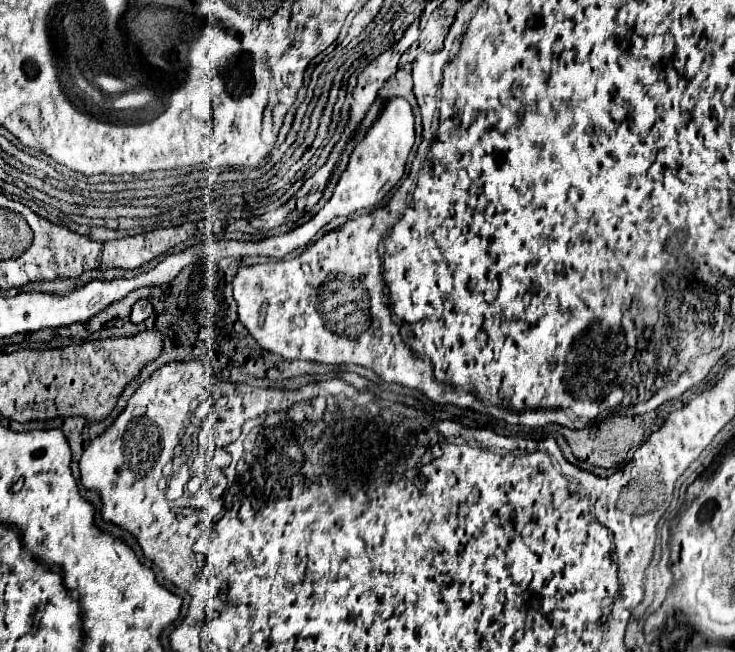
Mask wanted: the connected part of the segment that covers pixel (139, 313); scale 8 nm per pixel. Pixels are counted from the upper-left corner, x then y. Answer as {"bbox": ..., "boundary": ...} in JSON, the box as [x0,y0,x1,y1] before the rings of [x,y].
{"bbox":[130,299,152,323],"boundary":[[[138,299],[134,305],[132,305],[132,313],[130,313],[130,321],[132,323],[142,323],[146,321],[150,315],[152,315],[152,303],[148,299]]]}

